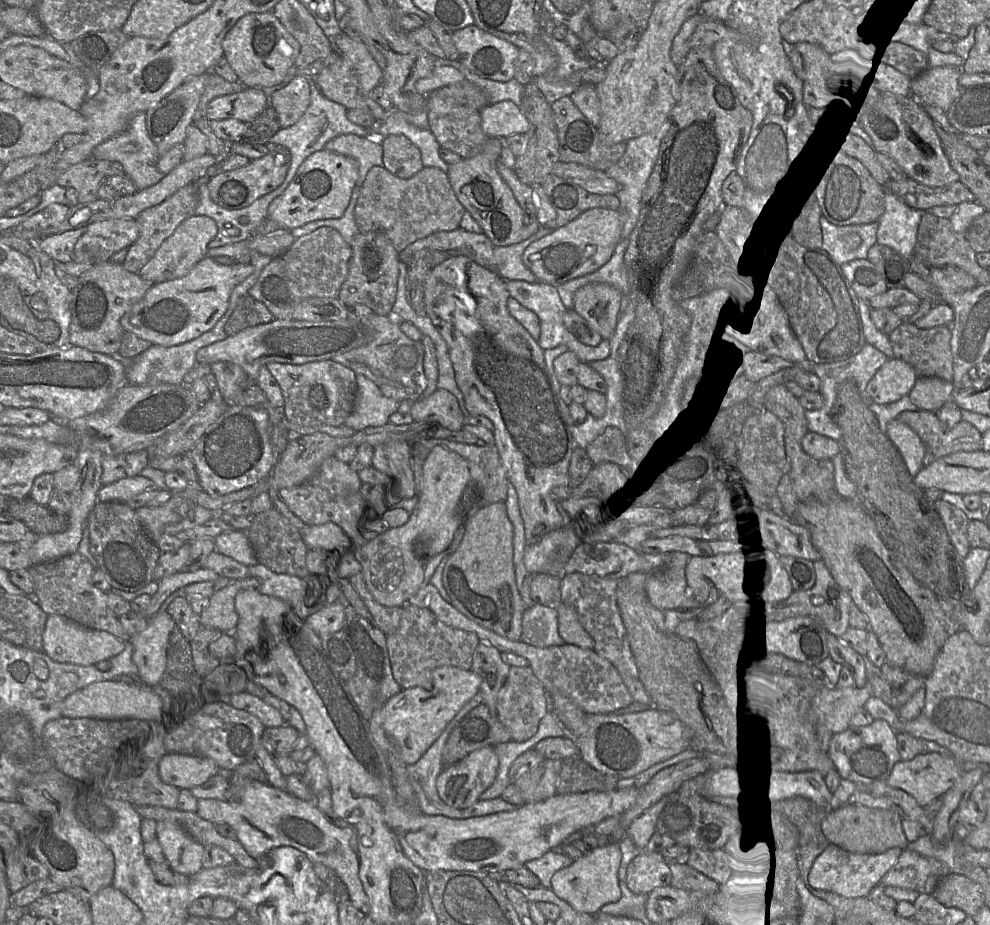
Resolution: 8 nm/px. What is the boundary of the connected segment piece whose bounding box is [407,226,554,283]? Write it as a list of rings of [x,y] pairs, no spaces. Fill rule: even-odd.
[[[540,226],[539,230],[535,234],[522,242],[508,246],[496,246],[483,232],[473,233],[459,227],[450,232],[433,233],[423,239],[413,242],[407,247],[407,249],[413,252],[429,249],[454,253],[471,253],[472,259],[476,263],[491,269],[505,281],[523,280],[529,283],[535,283],[538,281],[538,279],[534,273],[523,263],[522,255],[524,250],[531,243],[545,237],[546,235],[551,234],[553,230],[554,229],[549,227]]]

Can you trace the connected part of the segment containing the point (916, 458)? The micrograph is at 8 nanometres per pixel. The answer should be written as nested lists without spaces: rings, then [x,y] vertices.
[[[897,418],[887,425],[887,437],[900,452],[912,479],[923,467],[924,445],[918,435]]]

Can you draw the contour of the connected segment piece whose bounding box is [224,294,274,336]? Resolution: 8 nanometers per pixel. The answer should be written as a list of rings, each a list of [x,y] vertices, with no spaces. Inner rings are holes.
[[[248,294],[241,297],[225,324],[225,333],[232,336],[243,329],[269,323],[274,319],[270,310]]]

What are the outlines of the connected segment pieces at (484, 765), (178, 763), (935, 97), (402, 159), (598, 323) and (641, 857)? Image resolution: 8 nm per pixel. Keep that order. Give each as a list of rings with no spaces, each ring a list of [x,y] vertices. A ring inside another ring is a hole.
[[[494,746],[471,752],[459,762],[444,768],[436,781],[440,798],[450,807],[466,809],[495,781],[499,758]]]
[[[168,752],[159,764],[159,776],[166,784],[191,789],[217,775],[219,769],[212,759]]]
[[[955,66],[929,67],[912,79],[910,84],[910,95],[914,95],[916,101],[922,105],[934,105],[941,108],[944,112],[947,112],[961,90],[958,82],[961,72],[961,68]]]
[[[389,135],[381,139],[383,167],[401,179],[409,179],[423,168],[419,148],[403,135]]]
[[[590,283],[579,288],[573,299],[573,310],[582,316],[603,339],[613,335],[620,313],[623,294],[606,283]]]
[[[641,852],[627,867],[625,883],[634,894],[648,895],[653,890],[671,884],[667,861],[660,853]]]

